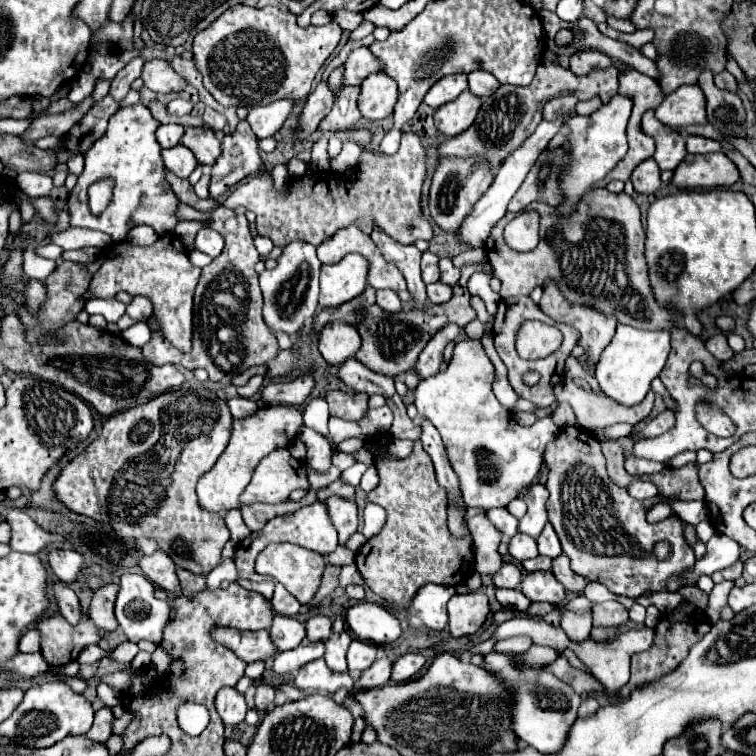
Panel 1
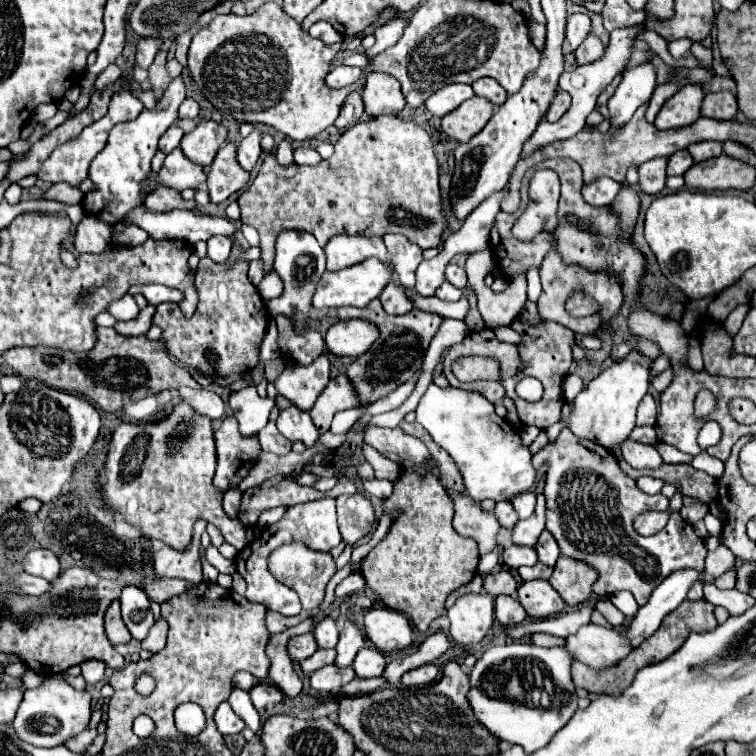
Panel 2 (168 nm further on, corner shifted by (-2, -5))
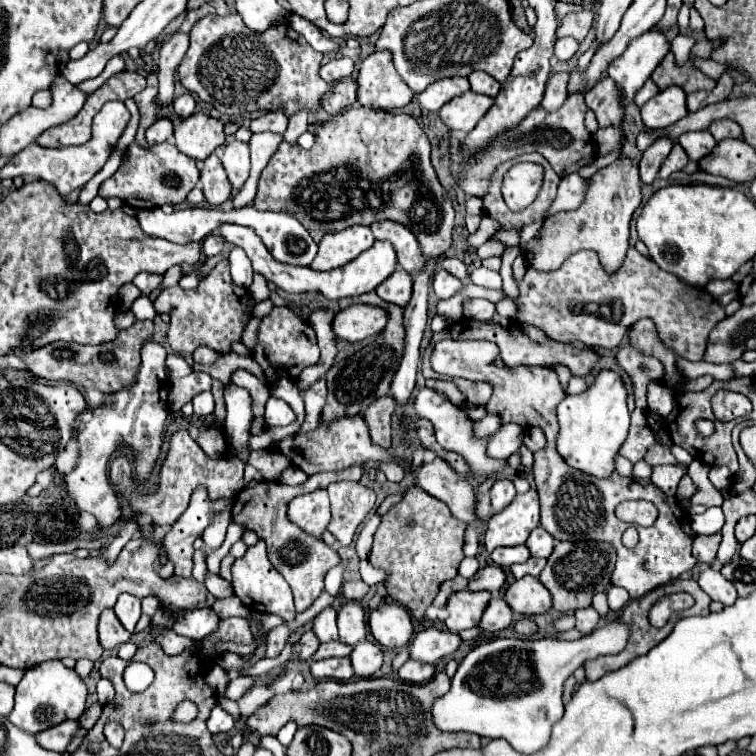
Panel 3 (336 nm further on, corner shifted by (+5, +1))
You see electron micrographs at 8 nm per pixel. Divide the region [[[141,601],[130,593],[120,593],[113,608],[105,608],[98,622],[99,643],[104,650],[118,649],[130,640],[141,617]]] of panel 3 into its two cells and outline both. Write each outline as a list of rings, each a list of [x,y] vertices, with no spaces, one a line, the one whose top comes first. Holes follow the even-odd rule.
[[[125,592],[119,594],[119,598],[117,598],[112,609],[114,609],[114,615],[118,617],[118,622],[121,622],[129,633],[133,633],[142,615],[141,608],[140,599]]]
[[[105,608],[99,617],[98,637],[104,650],[117,650],[120,645],[130,640],[131,633],[125,630],[121,622],[118,622],[117,615],[114,615],[114,609]]]

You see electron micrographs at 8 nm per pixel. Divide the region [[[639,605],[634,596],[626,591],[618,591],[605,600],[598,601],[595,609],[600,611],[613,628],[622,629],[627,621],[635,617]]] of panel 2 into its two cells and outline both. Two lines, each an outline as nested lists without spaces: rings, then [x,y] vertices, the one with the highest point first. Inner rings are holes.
[[[618,591],[608,597],[610,602],[617,607],[623,615],[626,616],[626,620],[629,621],[635,617],[638,612],[639,605],[634,599],[634,596],[626,591]]]
[[[609,598],[605,600],[600,599],[600,601],[596,603],[595,609],[602,613],[605,620],[613,626],[613,628],[622,629],[623,625],[627,623],[626,616],[610,602]]]

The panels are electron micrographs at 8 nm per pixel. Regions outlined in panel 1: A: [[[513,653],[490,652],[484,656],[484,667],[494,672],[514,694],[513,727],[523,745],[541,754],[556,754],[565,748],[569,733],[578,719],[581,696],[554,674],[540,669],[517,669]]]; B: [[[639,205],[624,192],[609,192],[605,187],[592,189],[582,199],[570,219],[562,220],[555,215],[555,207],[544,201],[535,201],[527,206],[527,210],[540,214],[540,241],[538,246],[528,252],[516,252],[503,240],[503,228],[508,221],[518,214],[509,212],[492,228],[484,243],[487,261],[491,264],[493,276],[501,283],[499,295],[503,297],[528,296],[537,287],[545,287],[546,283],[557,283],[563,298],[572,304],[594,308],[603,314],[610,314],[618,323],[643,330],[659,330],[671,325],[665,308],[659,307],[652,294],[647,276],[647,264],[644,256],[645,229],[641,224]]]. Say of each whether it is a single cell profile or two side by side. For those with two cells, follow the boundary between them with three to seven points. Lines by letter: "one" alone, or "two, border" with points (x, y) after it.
A: one
B: one

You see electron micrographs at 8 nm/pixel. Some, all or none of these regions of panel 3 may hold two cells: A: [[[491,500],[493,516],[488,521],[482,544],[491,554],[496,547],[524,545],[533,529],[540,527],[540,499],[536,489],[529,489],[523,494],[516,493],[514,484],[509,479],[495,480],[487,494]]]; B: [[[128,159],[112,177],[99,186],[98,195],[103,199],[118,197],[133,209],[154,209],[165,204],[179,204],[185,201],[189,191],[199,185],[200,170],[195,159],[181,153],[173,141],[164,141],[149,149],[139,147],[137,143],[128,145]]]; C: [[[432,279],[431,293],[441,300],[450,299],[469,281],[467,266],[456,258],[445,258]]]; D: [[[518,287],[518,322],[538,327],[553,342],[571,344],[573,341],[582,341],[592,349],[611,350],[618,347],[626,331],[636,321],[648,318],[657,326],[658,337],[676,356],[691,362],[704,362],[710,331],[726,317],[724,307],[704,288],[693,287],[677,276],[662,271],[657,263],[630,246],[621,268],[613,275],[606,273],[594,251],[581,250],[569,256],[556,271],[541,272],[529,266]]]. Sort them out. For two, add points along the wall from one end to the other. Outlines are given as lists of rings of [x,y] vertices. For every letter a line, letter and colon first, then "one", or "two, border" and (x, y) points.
A: two, border (518, 494), (508, 505), (494, 514)
B: one
C: two, border (440, 268), (444, 268), (464, 283)
D: one

